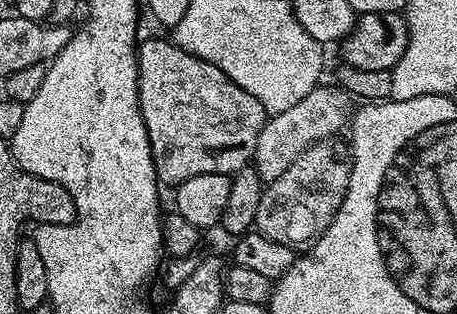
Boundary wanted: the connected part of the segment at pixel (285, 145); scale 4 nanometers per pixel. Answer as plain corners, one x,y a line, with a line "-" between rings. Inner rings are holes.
318,85
314,91
307,93
307,97
303,97
303,101
291,105
291,109
283,109
283,113
266,118
263,133
259,133
259,145
255,145
251,160
262,183
268,185
275,181
275,177
287,173
291,161
295,161
295,157
303,154
312,143
340,136
344,127
346,130
355,107
354,100
336,85
325,86

